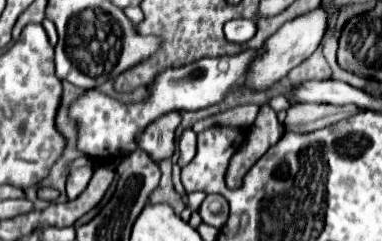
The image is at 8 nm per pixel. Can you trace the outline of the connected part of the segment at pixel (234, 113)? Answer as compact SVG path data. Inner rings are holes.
M243 104L237 105L237 107L231 107L227 111L221 111L217 115L211 115L207 119L199 119L193 123L193 131L199 133L207 127L213 127L213 125L227 125L227 127L249 127L253 125L260 107L255 104Z

